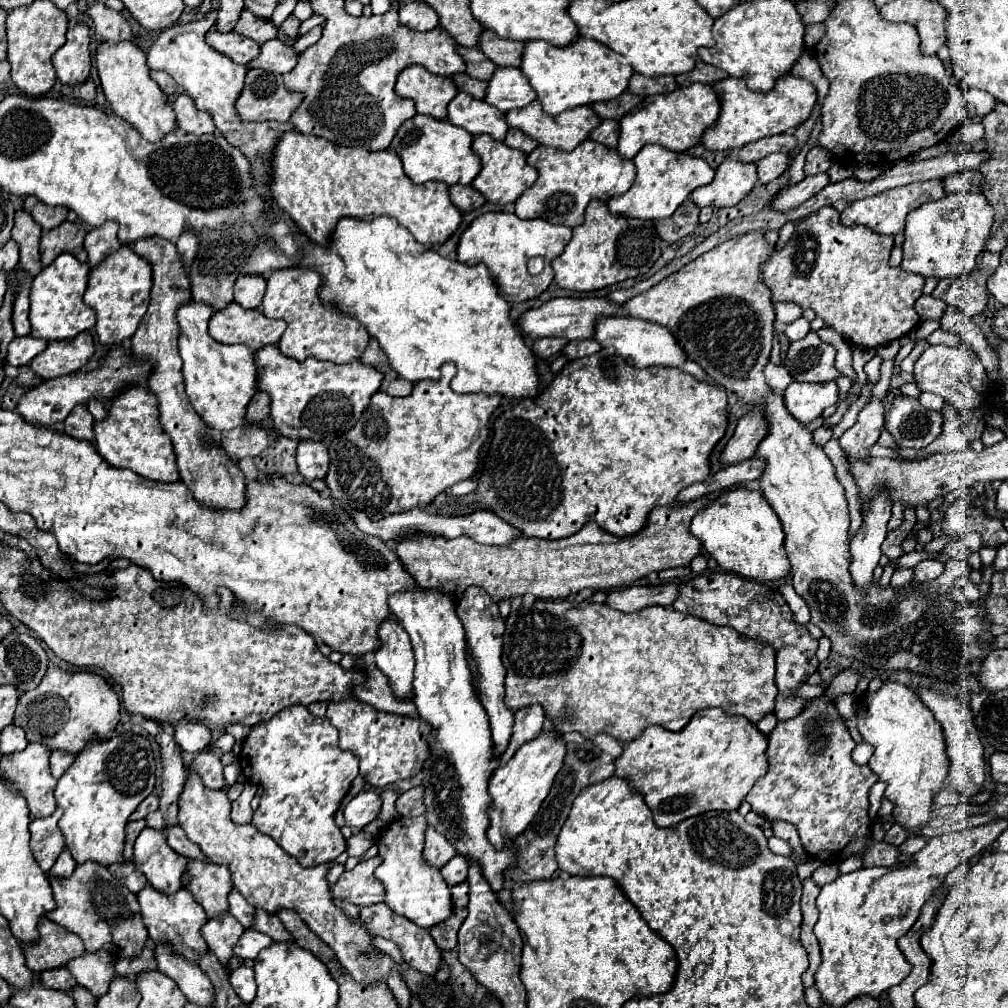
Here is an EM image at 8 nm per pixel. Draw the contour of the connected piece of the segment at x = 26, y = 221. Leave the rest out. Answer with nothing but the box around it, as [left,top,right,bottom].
[12,211,42,275]

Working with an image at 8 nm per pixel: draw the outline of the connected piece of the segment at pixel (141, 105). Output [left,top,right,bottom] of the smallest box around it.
[96,41,176,143]

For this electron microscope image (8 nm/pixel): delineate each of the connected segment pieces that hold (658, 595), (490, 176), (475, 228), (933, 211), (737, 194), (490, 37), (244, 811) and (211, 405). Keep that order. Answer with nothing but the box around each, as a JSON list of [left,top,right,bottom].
[[606,583,678,613],[472,135,538,205],[458,213,572,301],[902,193,994,277],[692,159,756,207],[480,29,524,61],[232,783,258,825],[176,303,258,431]]

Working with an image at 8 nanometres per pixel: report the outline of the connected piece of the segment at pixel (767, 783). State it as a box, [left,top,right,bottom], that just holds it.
[746,695,900,867]

